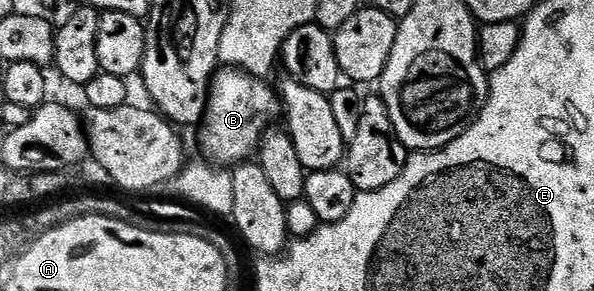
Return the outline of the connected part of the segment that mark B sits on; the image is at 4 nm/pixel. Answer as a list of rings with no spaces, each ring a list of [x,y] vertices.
[[[222,67],[215,72],[211,83],[204,116],[200,122],[202,130],[198,141],[209,160],[219,167],[230,167],[235,163],[246,163],[257,154],[270,125],[279,120],[283,112],[279,94],[270,85],[265,85],[261,76],[247,73],[237,67]]]

